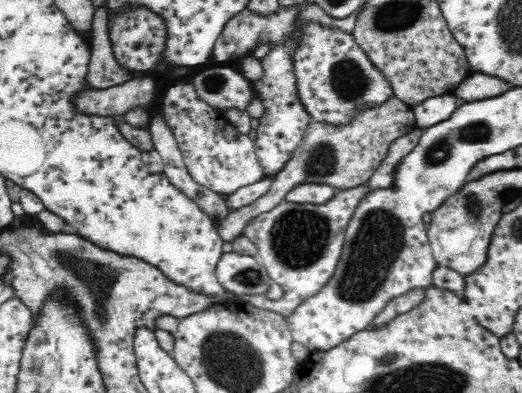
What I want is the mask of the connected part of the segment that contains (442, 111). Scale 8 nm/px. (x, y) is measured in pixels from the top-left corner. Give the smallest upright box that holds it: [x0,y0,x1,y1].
[413,93,463,130]

